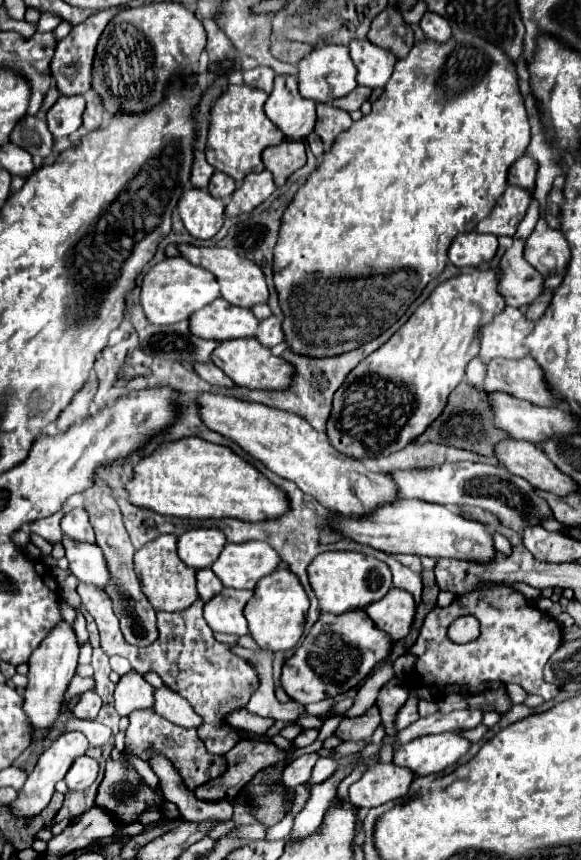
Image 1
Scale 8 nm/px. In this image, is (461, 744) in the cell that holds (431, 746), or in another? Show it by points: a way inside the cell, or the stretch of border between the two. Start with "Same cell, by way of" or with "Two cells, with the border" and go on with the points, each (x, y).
Same cell, by way of (434, 742)

